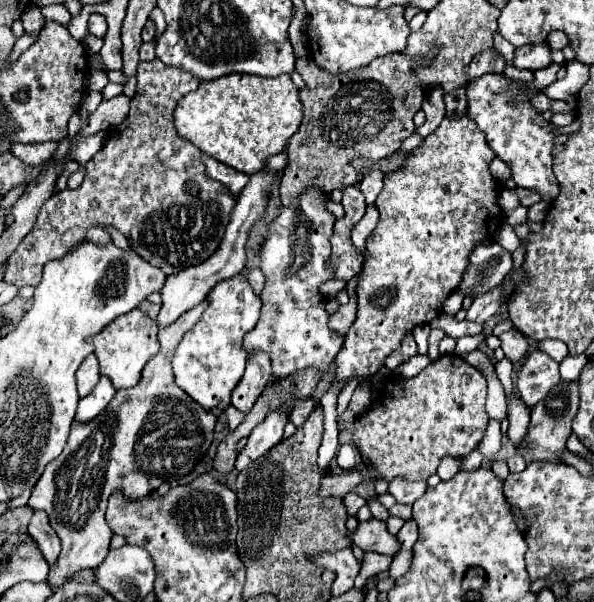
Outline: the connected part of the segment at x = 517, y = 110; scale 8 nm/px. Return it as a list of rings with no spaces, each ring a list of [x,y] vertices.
[[[551,64],[549,68],[533,72],[535,80],[527,82],[525,86],[511,82],[505,74],[483,74],[483,76],[477,76],[467,86],[467,102],[469,102],[467,116],[479,126],[479,130],[485,132],[487,144],[491,146],[495,156],[509,166],[515,184],[521,188],[535,190],[545,202],[553,202],[555,196],[559,194],[559,186],[551,170],[551,164],[553,164],[551,152],[553,152],[553,146],[555,146],[553,142],[557,134],[551,130],[551,122],[547,122],[541,116],[541,112],[537,112],[531,106],[529,90],[543,92],[549,84],[557,80],[559,68],[561,66]]]

